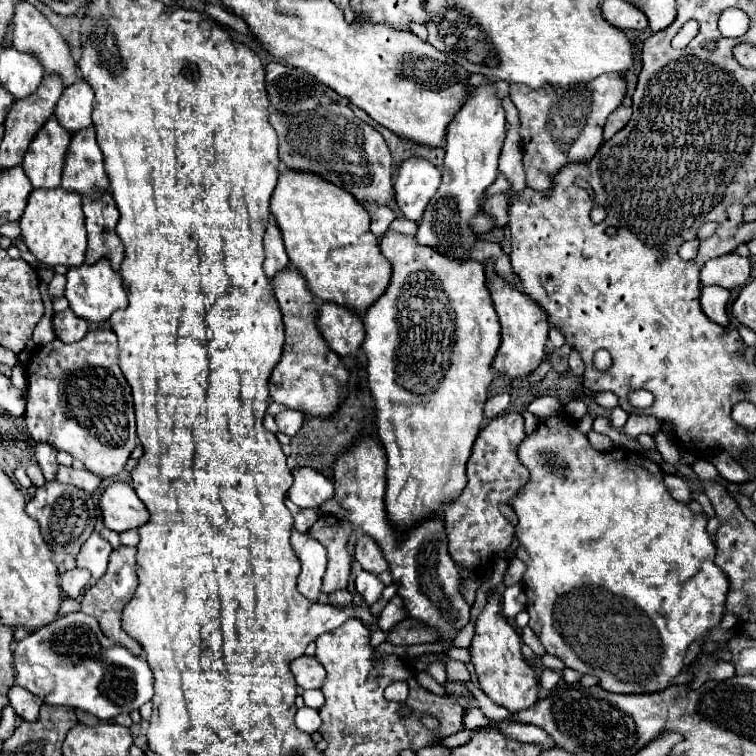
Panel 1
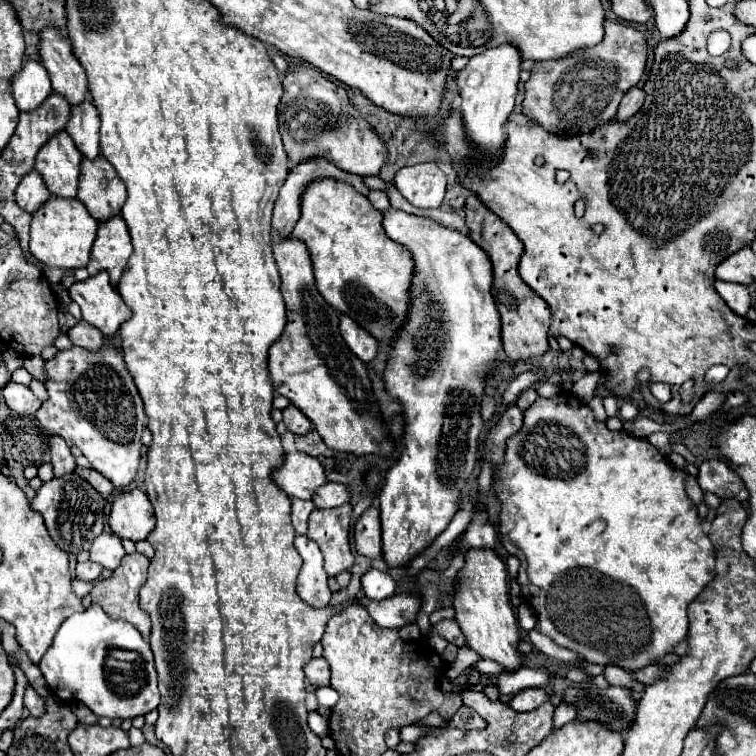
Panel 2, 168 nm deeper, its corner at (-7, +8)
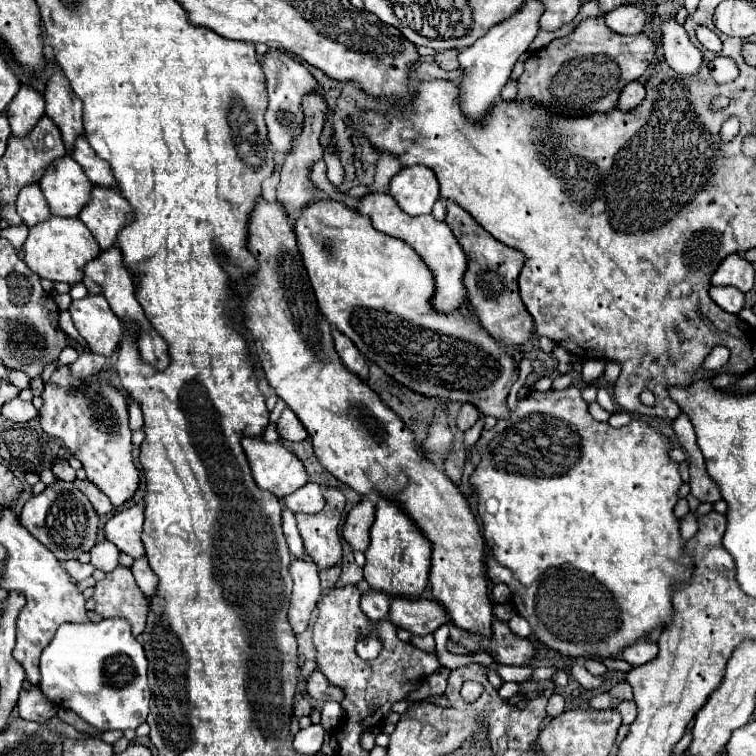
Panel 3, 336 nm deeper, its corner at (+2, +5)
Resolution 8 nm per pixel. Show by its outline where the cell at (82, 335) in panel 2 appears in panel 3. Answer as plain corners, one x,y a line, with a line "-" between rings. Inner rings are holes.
83,351
75,363
69,365
69,371
75,379
87,379
91,375
97,375
103,369
105,357
93,355
91,351

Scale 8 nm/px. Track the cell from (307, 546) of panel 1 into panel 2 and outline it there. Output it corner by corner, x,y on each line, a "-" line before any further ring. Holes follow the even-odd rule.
298,534
294,546
304,560
304,566
298,574
298,586
296,586
300,598
314,608
326,606
330,602
332,592
328,588
328,574
322,566
322,552
318,544
310,540
306,534

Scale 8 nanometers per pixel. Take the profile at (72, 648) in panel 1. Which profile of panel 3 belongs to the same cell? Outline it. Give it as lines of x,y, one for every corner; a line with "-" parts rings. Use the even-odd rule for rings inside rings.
125,619
65,623
41,655
39,689
49,701
75,711
101,733
109,729
137,729
147,719
151,699
145,649
133,637

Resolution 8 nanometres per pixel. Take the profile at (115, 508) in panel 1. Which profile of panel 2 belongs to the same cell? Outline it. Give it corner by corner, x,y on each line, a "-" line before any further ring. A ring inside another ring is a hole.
138,488
120,492
112,504
108,522
116,536
128,538
132,542
144,540
156,524
154,510
146,492

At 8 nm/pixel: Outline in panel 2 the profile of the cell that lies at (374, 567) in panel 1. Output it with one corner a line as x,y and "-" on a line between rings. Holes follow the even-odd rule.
370,506
354,526
354,546
356,552
370,558
382,560
382,526
380,526
380,510

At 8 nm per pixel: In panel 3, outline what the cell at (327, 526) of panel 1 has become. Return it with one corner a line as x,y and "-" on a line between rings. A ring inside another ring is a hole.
325,487
323,495
325,507
321,513
295,515
305,549
309,551
319,569
333,567
341,561
341,539
337,527
345,509
345,495
339,489

